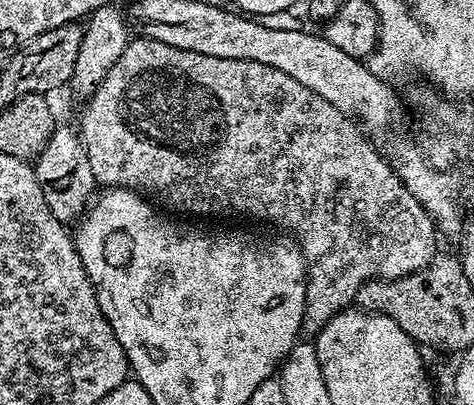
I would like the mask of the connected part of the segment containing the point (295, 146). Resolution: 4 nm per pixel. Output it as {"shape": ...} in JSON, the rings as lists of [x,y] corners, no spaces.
{"shape":[[[135,38],[127,45],[125,54],[121,54],[121,58],[117,58],[117,63],[113,65],[113,70],[109,70],[109,74],[105,76],[105,82],[101,82],[95,88],[95,93],[84,104],[87,105],[83,108],[83,128],[81,127],[81,135],[85,150],[89,154],[89,166],[93,166],[96,185],[106,186],[107,188],[130,188],[132,192],[138,192],[144,197],[158,202],[164,209],[172,208],[172,210],[167,210],[175,214],[188,212],[191,216],[219,216],[222,212],[236,212],[239,216],[252,216],[255,220],[264,220],[267,224],[276,224],[279,227],[276,229],[282,230],[294,243],[299,245],[299,248],[303,252],[303,261],[307,264],[307,305],[303,311],[302,331],[306,335],[308,332],[308,337],[315,337],[323,329],[325,322],[329,322],[329,318],[333,318],[336,314],[343,311],[344,308],[352,307],[355,304],[355,295],[361,290],[361,286],[366,280],[378,280],[380,278],[396,280],[402,276],[408,276],[425,266],[429,266],[431,259],[437,255],[437,248],[435,248],[435,236],[437,237],[435,221],[431,219],[431,215],[421,206],[421,202],[417,202],[417,198],[413,198],[413,194],[409,194],[409,190],[401,182],[401,178],[391,169],[390,163],[385,159],[384,153],[382,156],[371,145],[374,143],[368,139],[362,127],[356,121],[346,116],[341,110],[337,110],[337,106],[333,106],[325,98],[321,98],[321,94],[309,90],[309,86],[301,86],[301,82],[297,82],[297,78],[289,78],[289,74],[285,74],[285,70],[277,70],[273,66],[265,66],[265,62],[249,62],[248,60],[238,60],[237,58],[213,58],[209,54],[197,54],[193,50],[181,50],[177,46],[165,46],[165,42],[157,42],[156,40],[148,40],[146,38]]]}

